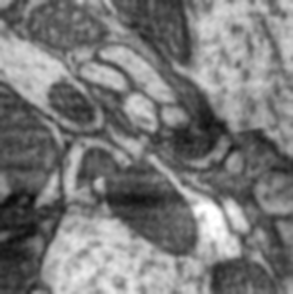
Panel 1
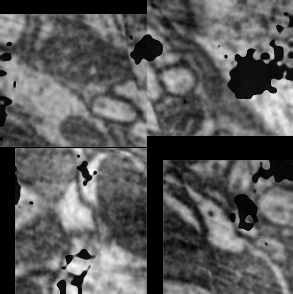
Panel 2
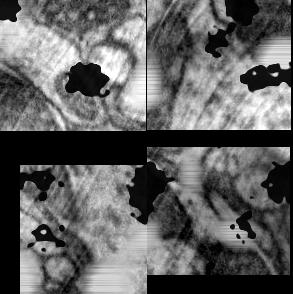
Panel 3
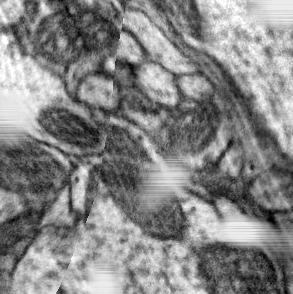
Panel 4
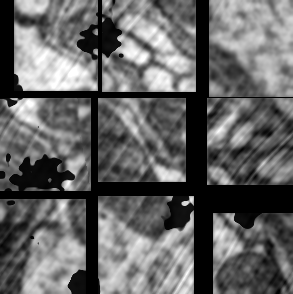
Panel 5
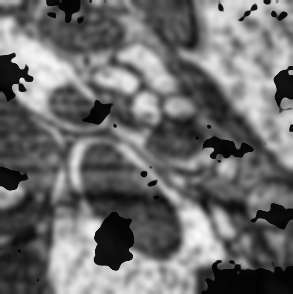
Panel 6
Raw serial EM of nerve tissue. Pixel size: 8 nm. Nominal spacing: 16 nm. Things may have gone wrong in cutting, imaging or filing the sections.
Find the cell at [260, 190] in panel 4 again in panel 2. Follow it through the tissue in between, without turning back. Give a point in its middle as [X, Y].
[283, 209]

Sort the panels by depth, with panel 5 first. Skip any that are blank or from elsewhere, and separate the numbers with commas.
5, 6, 1, 4, 3, 2

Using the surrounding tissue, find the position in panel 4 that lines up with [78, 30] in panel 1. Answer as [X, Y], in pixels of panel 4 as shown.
[88, 33]

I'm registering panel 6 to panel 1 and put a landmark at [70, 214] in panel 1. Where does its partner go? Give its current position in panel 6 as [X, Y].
[59, 217]

